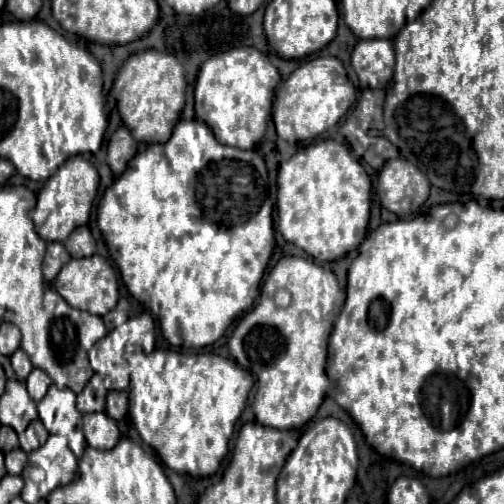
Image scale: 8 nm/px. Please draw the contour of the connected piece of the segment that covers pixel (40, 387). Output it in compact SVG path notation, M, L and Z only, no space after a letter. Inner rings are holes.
M34 369L34 371L28 375L28 379L26 379L26 387L28 387L28 391L30 391L30 397L32 397L34 401L40 401L40 399L46 395L50 383L52 383L50 377L48 377L42 369Z

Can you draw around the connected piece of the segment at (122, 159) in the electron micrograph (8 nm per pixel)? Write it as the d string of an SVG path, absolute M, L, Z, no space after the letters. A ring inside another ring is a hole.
M122 125L112 133L112 137L108 141L108 157L106 157L106 161L108 161L114 175L120 175L124 171L126 163L136 155L136 149L138 149L138 143L130 135L128 127Z

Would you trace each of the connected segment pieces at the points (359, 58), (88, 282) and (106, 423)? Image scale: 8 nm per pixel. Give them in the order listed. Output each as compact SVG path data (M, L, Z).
M388 39L358 41L352 51L352 67L361 89L384 89L394 75L394 45Z
M92 255L86 259L72 259L70 263L66 263L66 267L62 267L58 277L54 279L54 289L66 299L66 303L70 303L70 307L88 311L92 315L108 313L110 309L116 307L116 301L118 301L116 271L100 255Z
M100 411L94 415L84 415L84 437L94 449L110 449L118 443L120 431L116 421Z

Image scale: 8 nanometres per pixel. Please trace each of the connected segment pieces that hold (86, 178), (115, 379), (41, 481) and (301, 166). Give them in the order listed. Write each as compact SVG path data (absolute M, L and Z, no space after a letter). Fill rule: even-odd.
M70 157L60 169L46 181L38 193L38 205L32 211L32 221L36 233L44 241L66 241L66 237L80 225L88 223L94 197L98 193L98 171L82 157Z
M126 325L116 327L112 333L108 333L104 339L100 339L90 351L90 367L102 377L104 387L108 391L124 391L128 387L128 375L118 375L118 367L124 363L124 345L128 341Z
M50 435L48 441L28 455L28 465L22 471L24 489L22 499L26 503L38 503L52 489L70 483L76 477L78 459L68 447L68 439L60 435ZM32 471L38 471L36 473Z
M326 139L304 146L296 155L280 163L277 185L276 229L288 243L304 249L316 261L336 261L364 241L368 234L372 184L368 173L346 145Z

